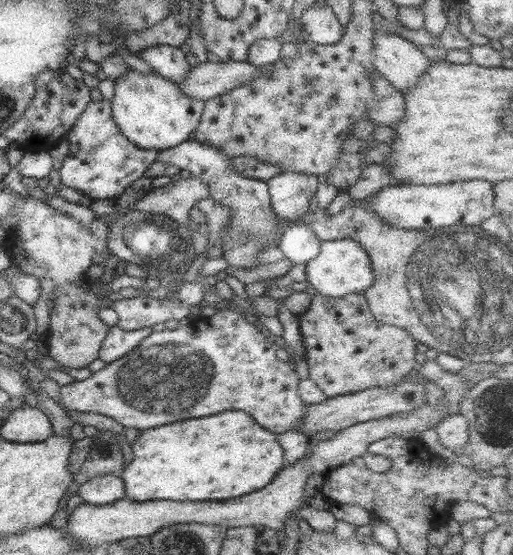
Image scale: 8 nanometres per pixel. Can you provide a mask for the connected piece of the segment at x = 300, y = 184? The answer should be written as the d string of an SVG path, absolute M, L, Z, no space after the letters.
M282 172L267 181L269 194L271 195L271 207L273 213L285 220L296 221L302 216L312 215L314 203L312 196L317 192L318 178L315 175L298 172Z

